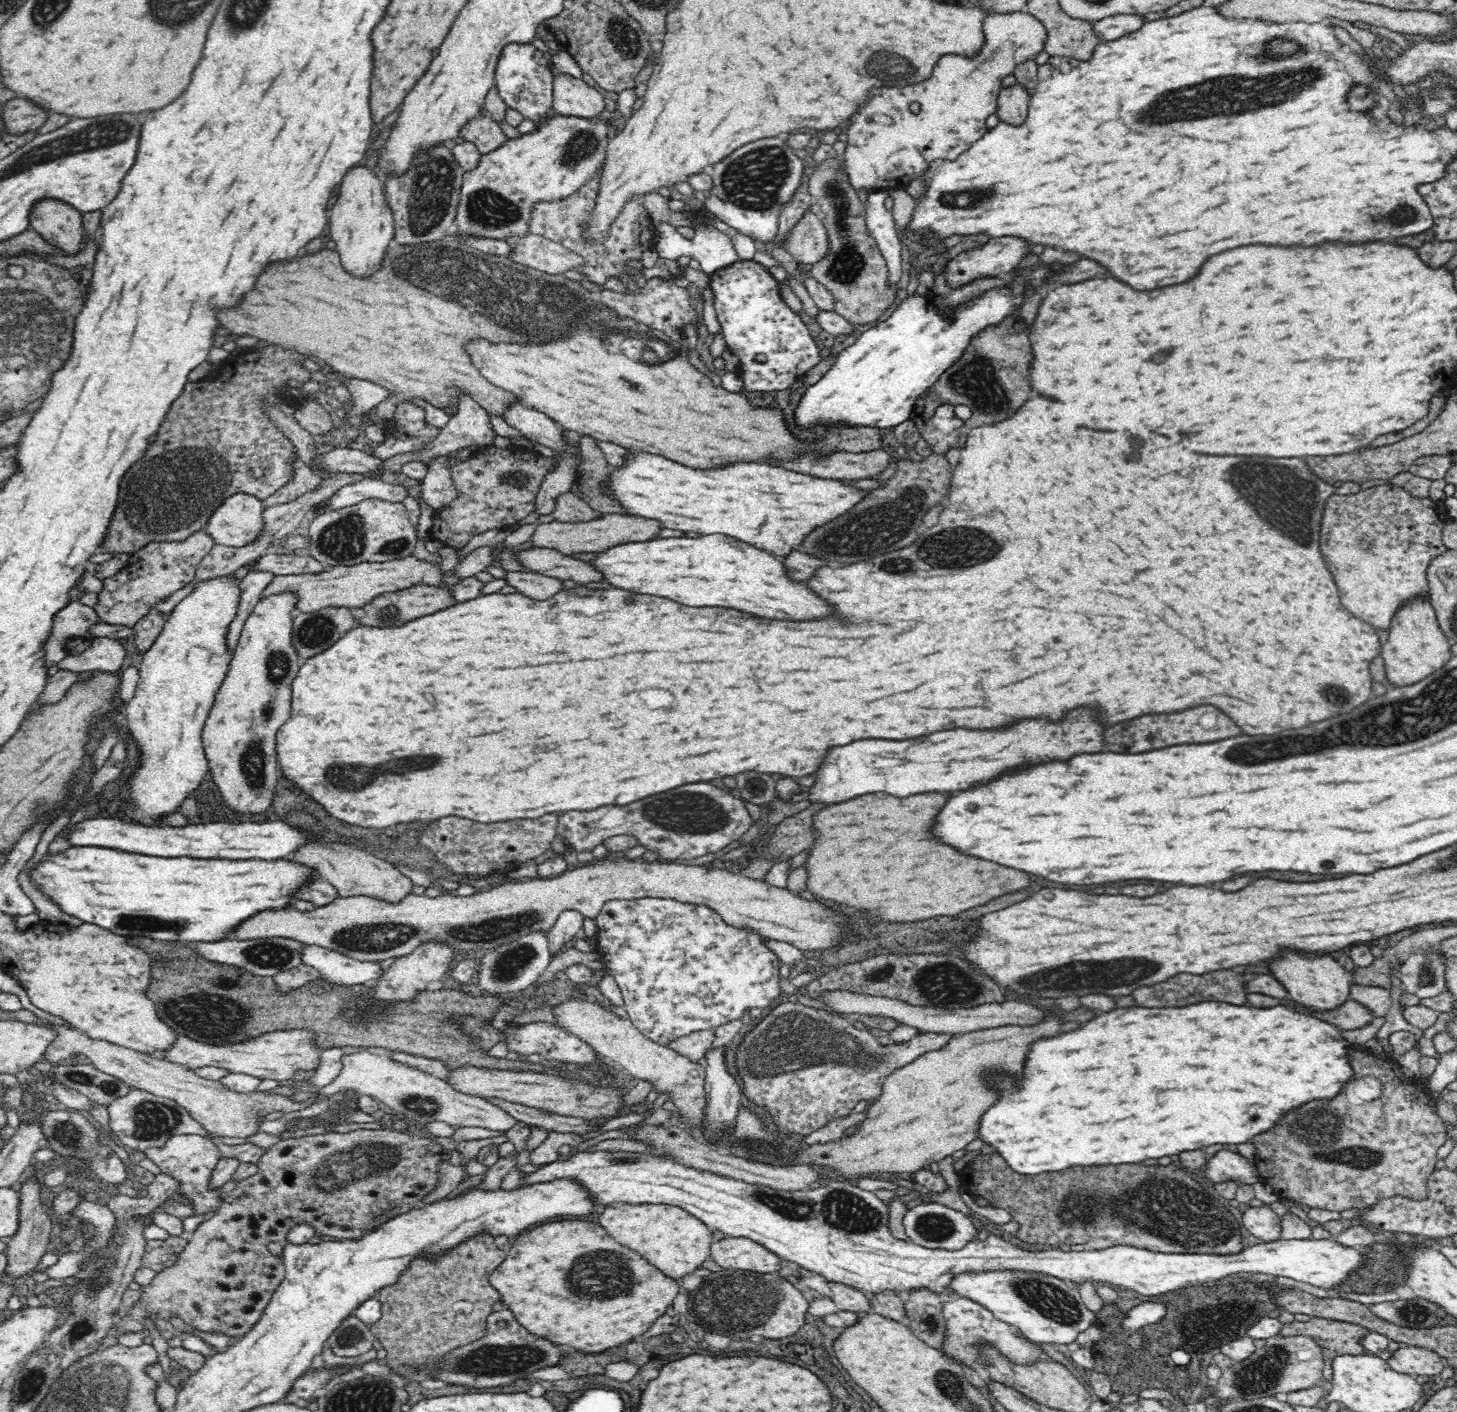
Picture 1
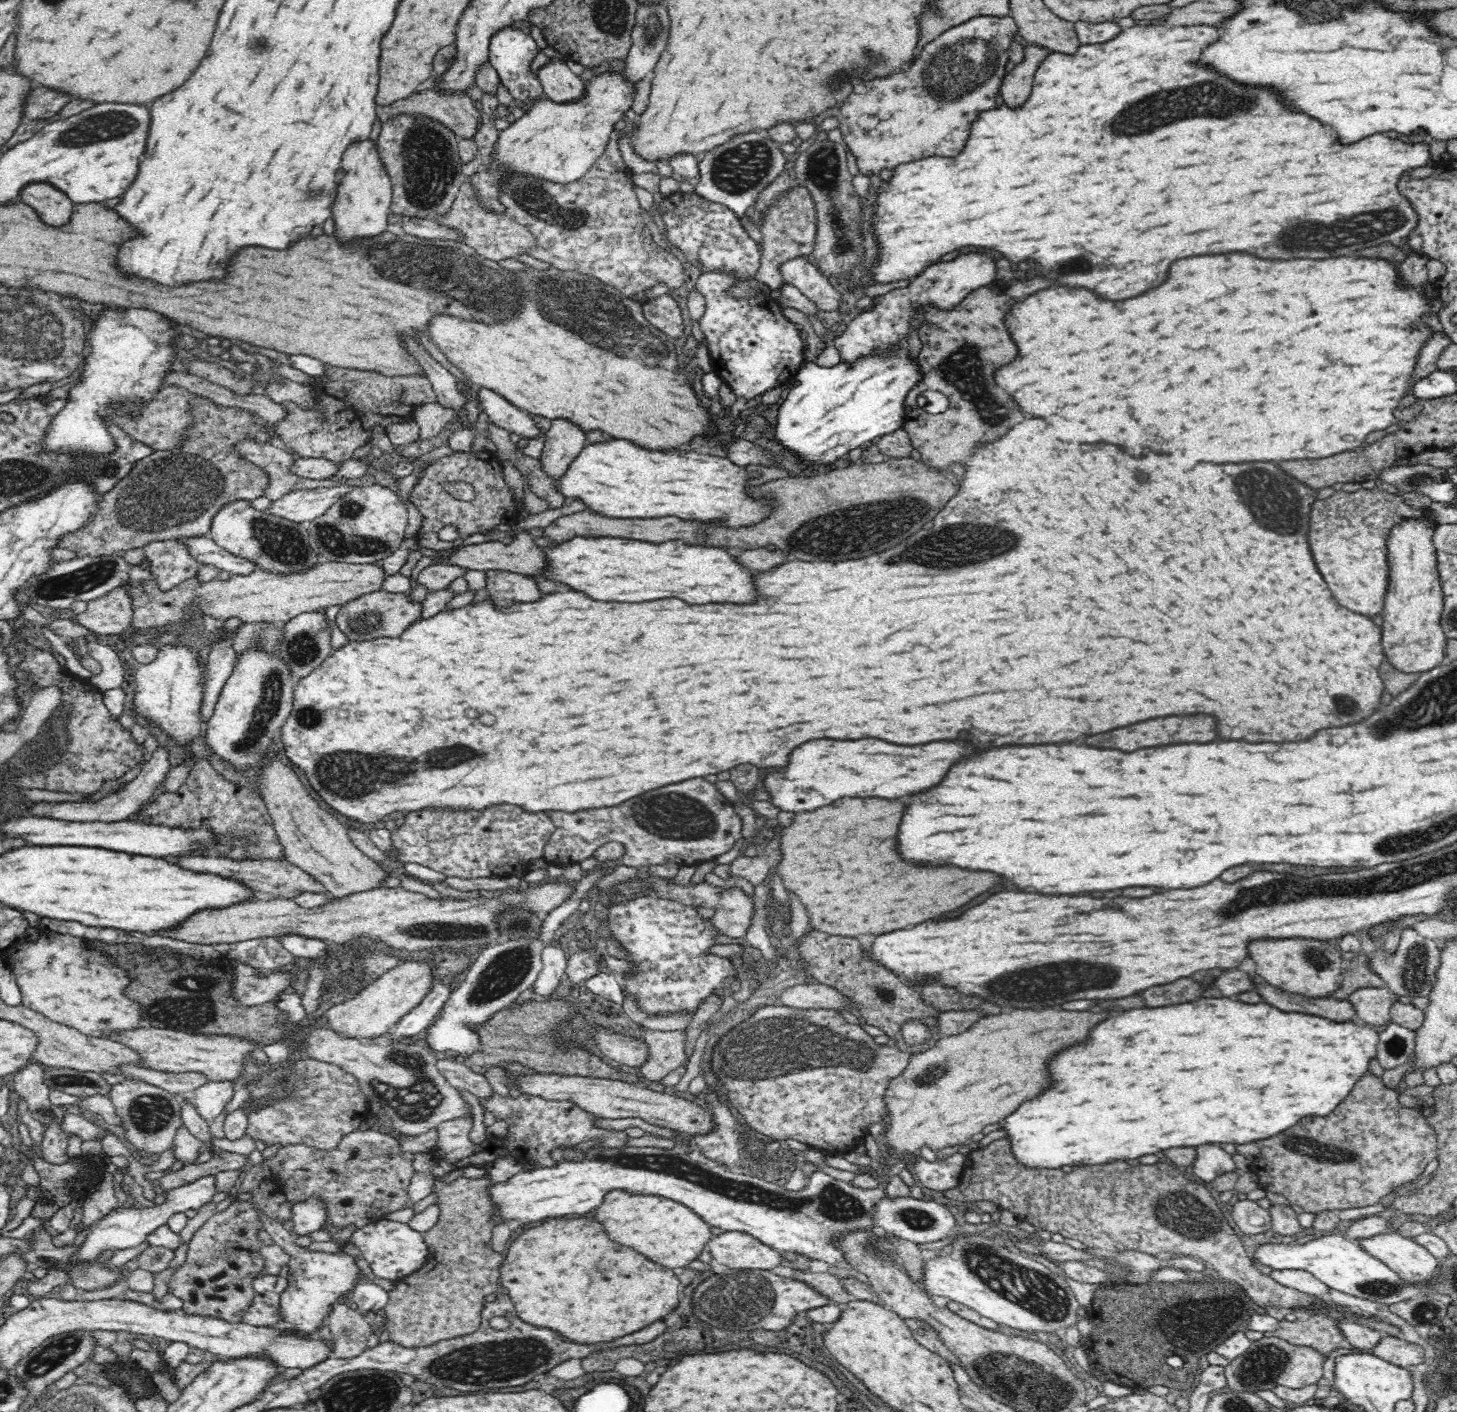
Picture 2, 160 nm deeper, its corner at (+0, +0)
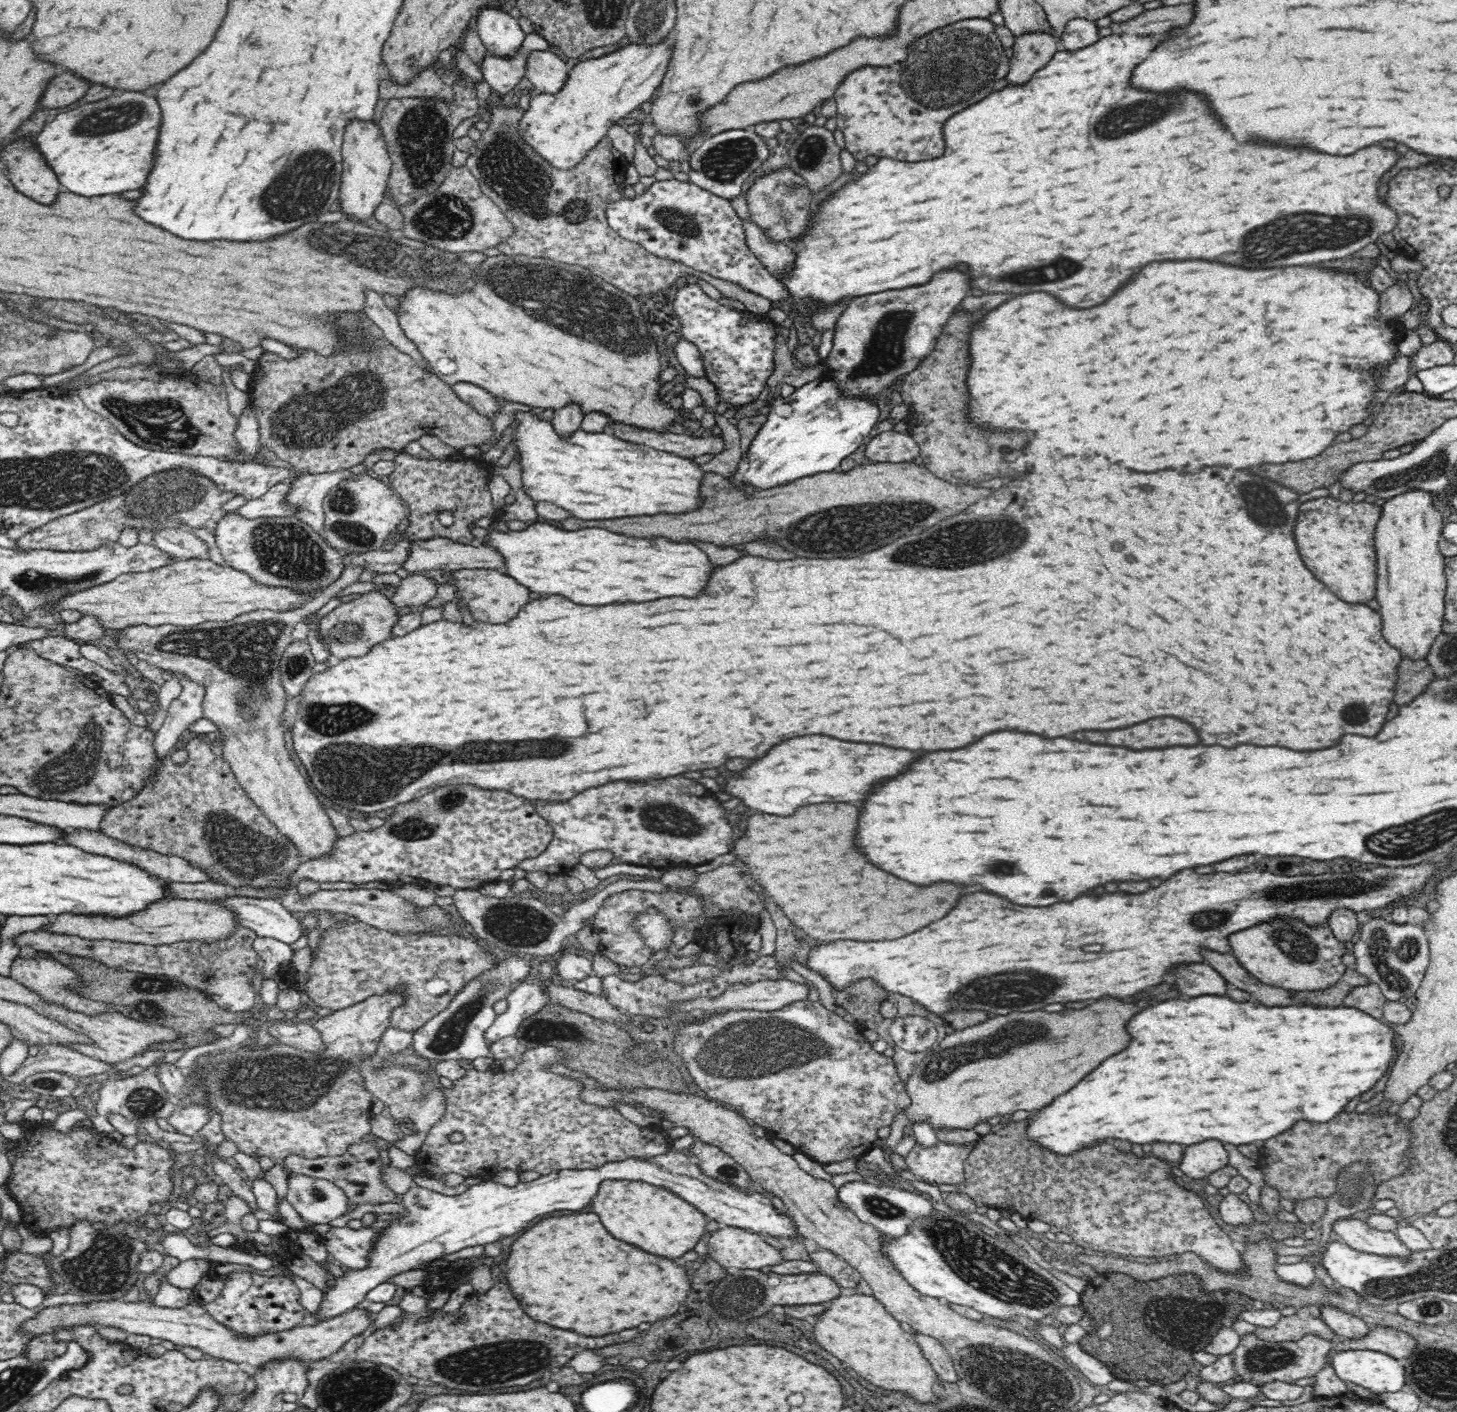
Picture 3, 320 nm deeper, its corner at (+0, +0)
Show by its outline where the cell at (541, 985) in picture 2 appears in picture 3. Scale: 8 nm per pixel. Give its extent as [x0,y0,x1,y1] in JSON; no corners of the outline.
[484,962,554,1045]

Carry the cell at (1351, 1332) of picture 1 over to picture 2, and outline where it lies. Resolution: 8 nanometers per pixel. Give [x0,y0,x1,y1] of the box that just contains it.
[1264,1314,1351,1355]

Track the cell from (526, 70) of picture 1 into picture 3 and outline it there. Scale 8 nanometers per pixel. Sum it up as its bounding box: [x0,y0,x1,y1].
[474,4,525,56]

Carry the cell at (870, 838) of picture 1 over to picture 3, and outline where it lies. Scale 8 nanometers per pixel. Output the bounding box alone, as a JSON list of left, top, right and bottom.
[732,804,964,942]

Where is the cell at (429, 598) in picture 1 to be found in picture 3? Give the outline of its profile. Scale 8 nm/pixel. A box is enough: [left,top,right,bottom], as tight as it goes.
[314,590,398,662]

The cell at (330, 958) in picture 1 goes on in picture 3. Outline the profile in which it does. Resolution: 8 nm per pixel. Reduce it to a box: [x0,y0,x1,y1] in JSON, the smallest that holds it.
[204,897,302,945]

